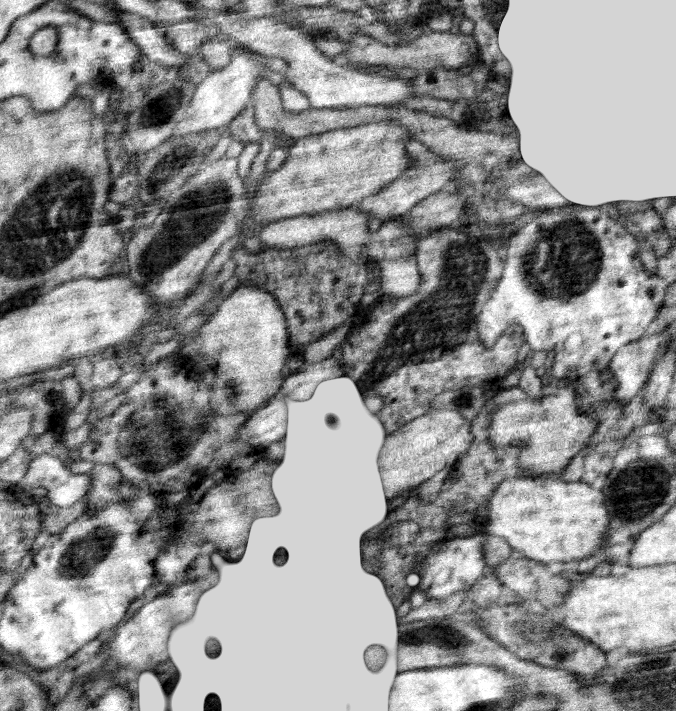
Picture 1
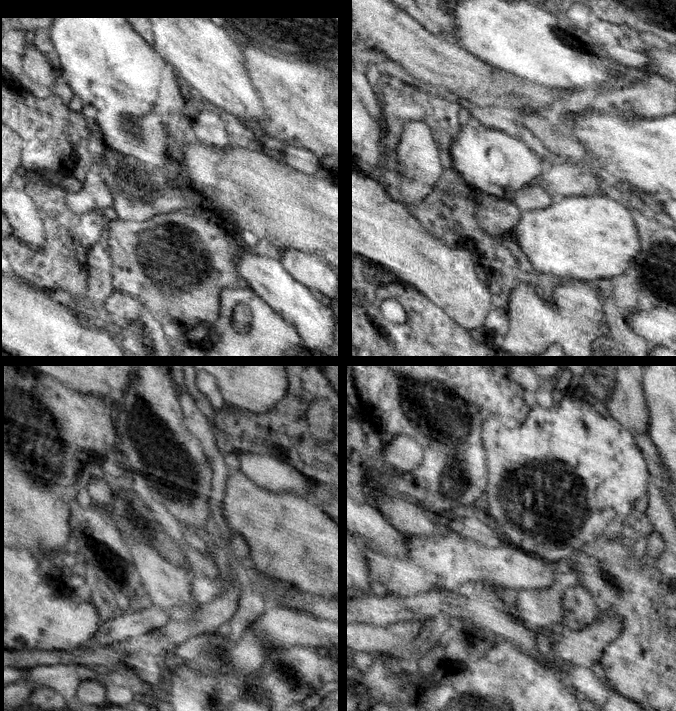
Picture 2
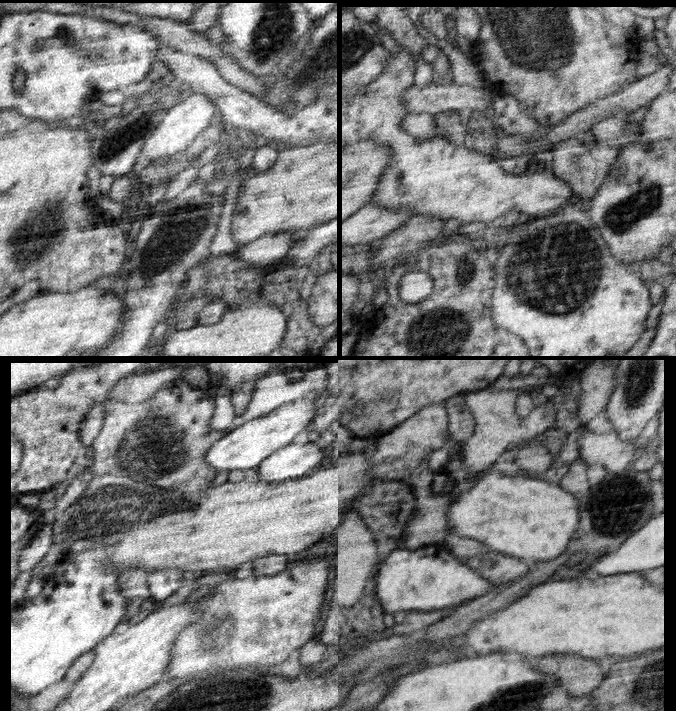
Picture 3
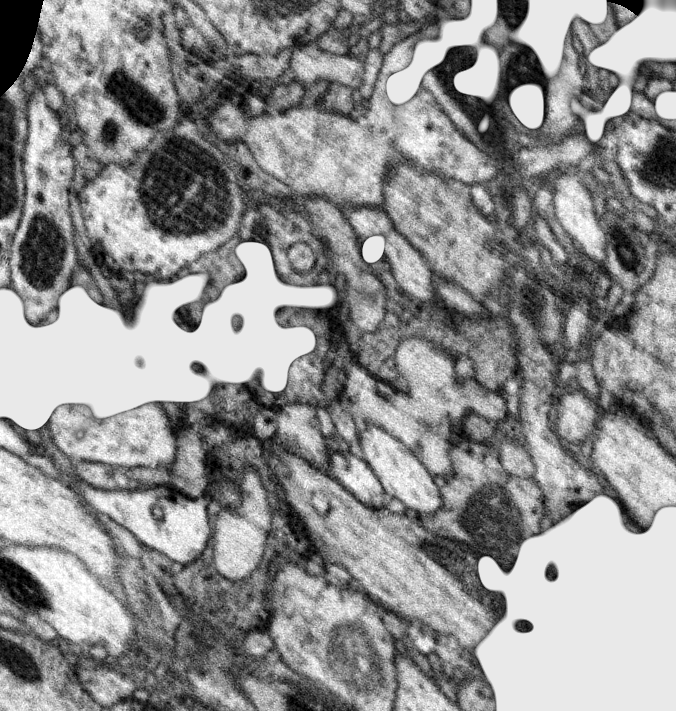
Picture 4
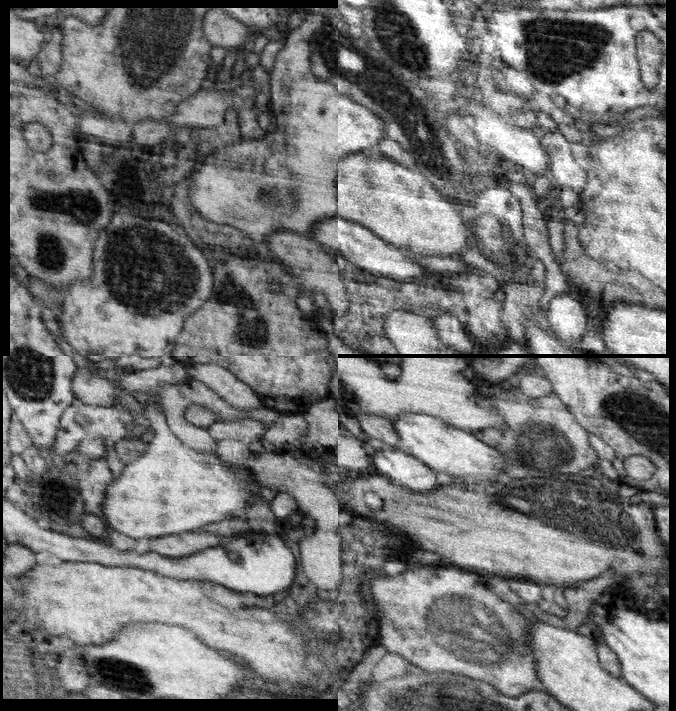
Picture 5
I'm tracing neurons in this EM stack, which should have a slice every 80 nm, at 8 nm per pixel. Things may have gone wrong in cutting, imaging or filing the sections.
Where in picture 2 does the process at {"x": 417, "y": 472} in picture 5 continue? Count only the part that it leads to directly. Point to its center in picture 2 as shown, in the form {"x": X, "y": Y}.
{"x": 306, "y": 268}

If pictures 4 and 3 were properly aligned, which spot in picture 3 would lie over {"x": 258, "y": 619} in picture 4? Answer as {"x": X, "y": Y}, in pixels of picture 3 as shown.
{"x": 317, "y": 636}

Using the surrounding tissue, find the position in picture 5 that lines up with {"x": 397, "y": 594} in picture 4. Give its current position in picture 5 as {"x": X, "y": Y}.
{"x": 478, "y": 554}

